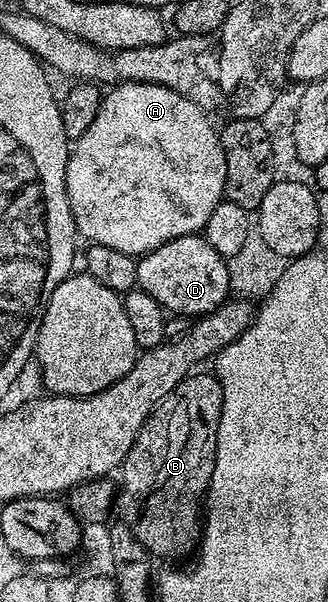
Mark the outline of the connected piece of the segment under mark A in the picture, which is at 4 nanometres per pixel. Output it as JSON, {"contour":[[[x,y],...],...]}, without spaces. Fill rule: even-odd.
{"contour":[[[118,83],[110,86],[104,92],[99,113],[95,113],[95,121],[91,121],[87,133],[83,133],[83,137],[79,137],[72,144],[67,161],[67,177],[65,178],[67,201],[71,205],[78,236],[82,240],[89,239],[85,241],[90,244],[107,245],[111,249],[119,249],[119,253],[140,257],[175,237],[204,232],[207,217],[211,217],[215,205],[219,205],[225,199],[225,178],[227,177],[227,161],[223,153],[221,137],[218,128],[216,126],[213,128],[213,123],[208,118],[212,119],[197,104],[187,101],[171,89],[154,83]]]}

